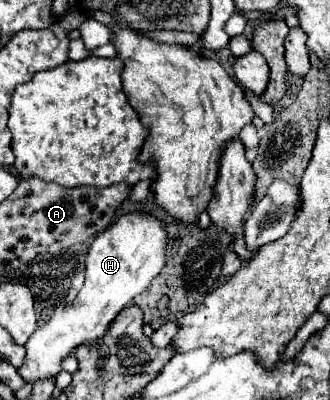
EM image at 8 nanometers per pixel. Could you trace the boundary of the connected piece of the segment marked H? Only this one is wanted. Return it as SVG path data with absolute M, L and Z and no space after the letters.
M129 213L119 217L115 225L107 231L99 233L87 253L87 273L85 285L77 293L70 306L57 307L49 321L35 329L35 333L25 343L27 355L23 365L17 369L23 381L39 381L57 377L61 369L61 361L75 353L75 349L87 341L101 339L107 333L111 321L119 315L123 307L127 307L135 295L145 291L153 277L165 265L165 245L167 233L165 225L143 213Z

